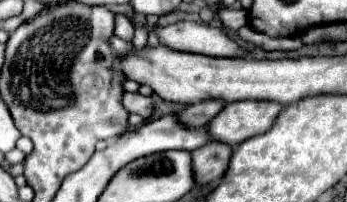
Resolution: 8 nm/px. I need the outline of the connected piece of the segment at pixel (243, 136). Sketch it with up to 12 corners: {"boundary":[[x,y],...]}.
{"boundary":[[226,103],[210,141],[236,147],[268,131],[282,105]]}

